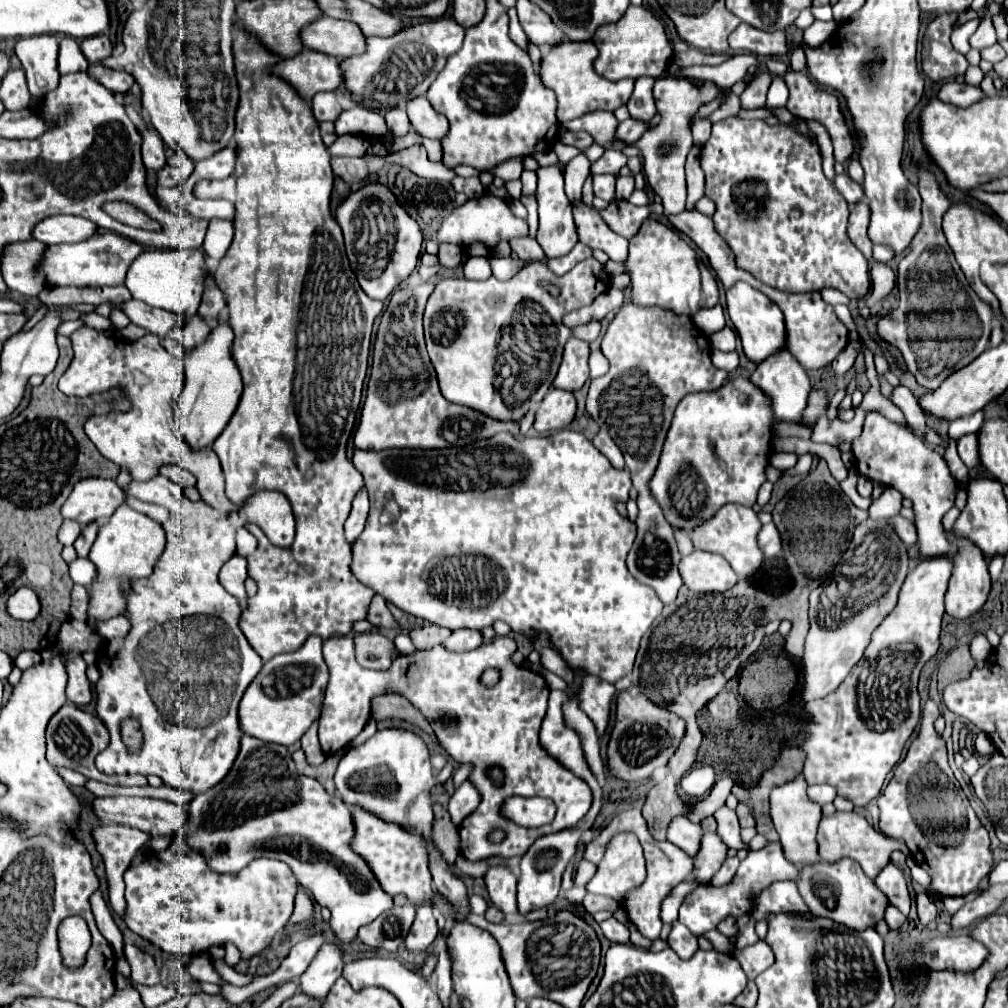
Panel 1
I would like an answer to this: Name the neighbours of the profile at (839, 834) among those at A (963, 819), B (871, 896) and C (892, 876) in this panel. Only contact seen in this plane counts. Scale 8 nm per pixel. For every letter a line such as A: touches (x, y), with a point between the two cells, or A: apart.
A: touches (892, 837)
B: touches (852, 860)
C: touches (881, 870)

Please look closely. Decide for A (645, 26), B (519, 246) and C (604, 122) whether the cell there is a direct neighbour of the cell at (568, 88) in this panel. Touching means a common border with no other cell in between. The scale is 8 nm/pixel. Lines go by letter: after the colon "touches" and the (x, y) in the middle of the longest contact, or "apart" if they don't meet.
A: touches (602, 75)
B: apart
C: touches (588, 112)

